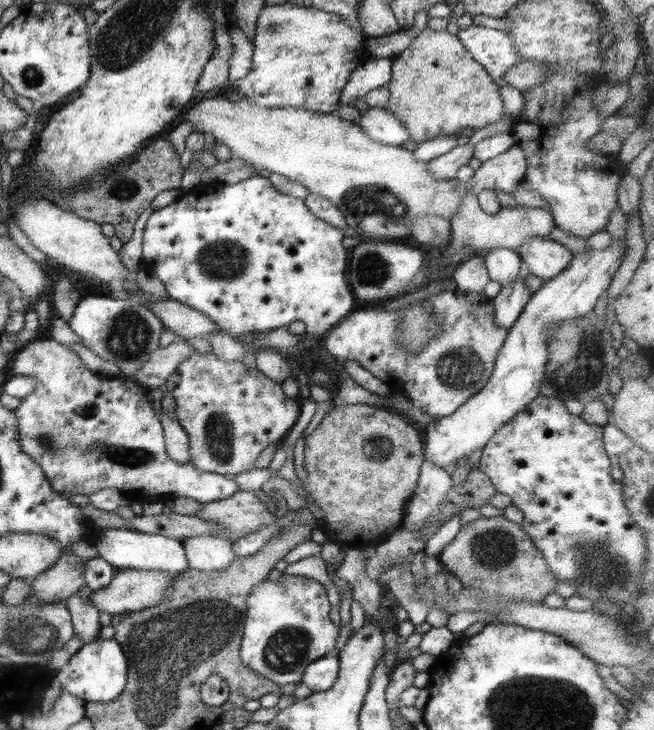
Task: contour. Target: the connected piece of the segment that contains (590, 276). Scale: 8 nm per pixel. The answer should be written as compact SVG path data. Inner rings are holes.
M611 236L610 246L604 250L596 250L587 246L582 254L574 255L568 267L554 279L545 282L544 285L532 294L532 298L522 310L518 320L509 328L508 336L504 340L504 346L500 348L492 376L489 376L488 382L484 384L476 396L472 396L466 404L456 408L450 416L444 416L432 419L430 423L424 426L422 430L423 442L425 447L424 460L443 469L458 461L466 455L470 455L476 450L482 450L494 433L505 425L508 420L515 417L518 412L524 410L530 401L534 400L540 394L540 385L546 374L548 364L548 323L558 323L578 317L590 316L598 302L598 298L608 290L610 282L620 265L623 263L623 257L626 255L626 243L620 243L618 238Z

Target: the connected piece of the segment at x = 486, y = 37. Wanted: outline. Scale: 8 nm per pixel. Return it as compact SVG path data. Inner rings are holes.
M472 24L466 30L460 30L457 38L499 86L508 68L521 61L511 36L500 30Z

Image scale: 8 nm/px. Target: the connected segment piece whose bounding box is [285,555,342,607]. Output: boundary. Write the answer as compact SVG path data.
M312 555L290 563L285 572L290 576L306 576L305 578L310 578L320 583L327 592L331 607L342 600L342 596L331 580L331 573L328 572L327 564L321 556Z

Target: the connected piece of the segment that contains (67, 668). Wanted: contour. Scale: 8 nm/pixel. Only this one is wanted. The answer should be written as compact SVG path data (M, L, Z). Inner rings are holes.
M98 638L76 651L55 677L62 684L63 690L82 700L109 703L125 689L128 680L128 660L116 638Z

